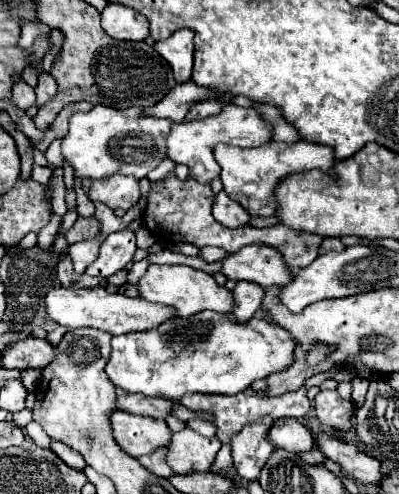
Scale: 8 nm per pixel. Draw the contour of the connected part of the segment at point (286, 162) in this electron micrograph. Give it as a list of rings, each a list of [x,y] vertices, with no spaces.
[[[271,141],[255,149],[217,145],[215,159],[221,165],[221,181],[223,181],[225,193],[231,199],[235,199],[253,217],[269,217],[277,213],[279,205],[275,199],[275,187],[287,175],[313,171],[313,169],[321,169],[333,175],[333,165],[335,165],[335,153],[331,151],[331,147],[311,143],[311,141],[297,141],[297,143]]]

